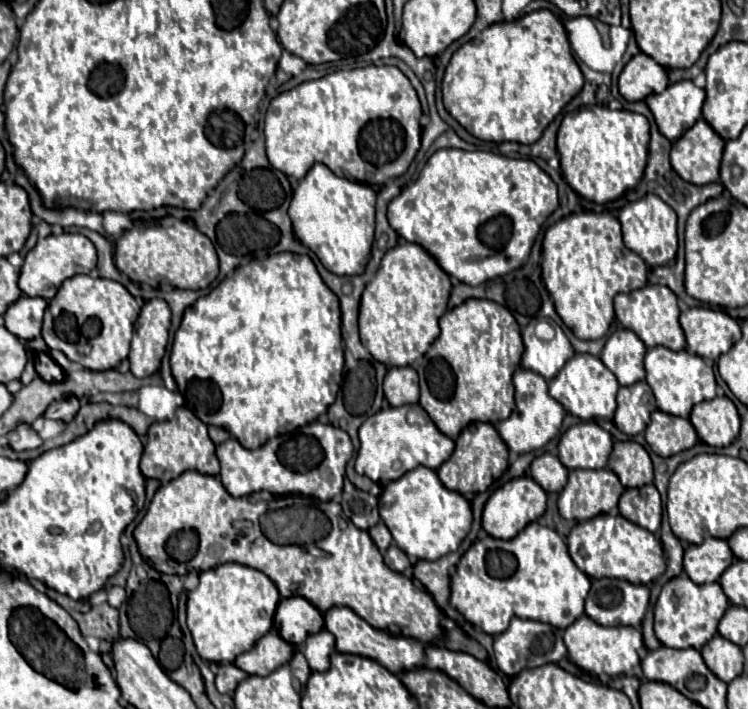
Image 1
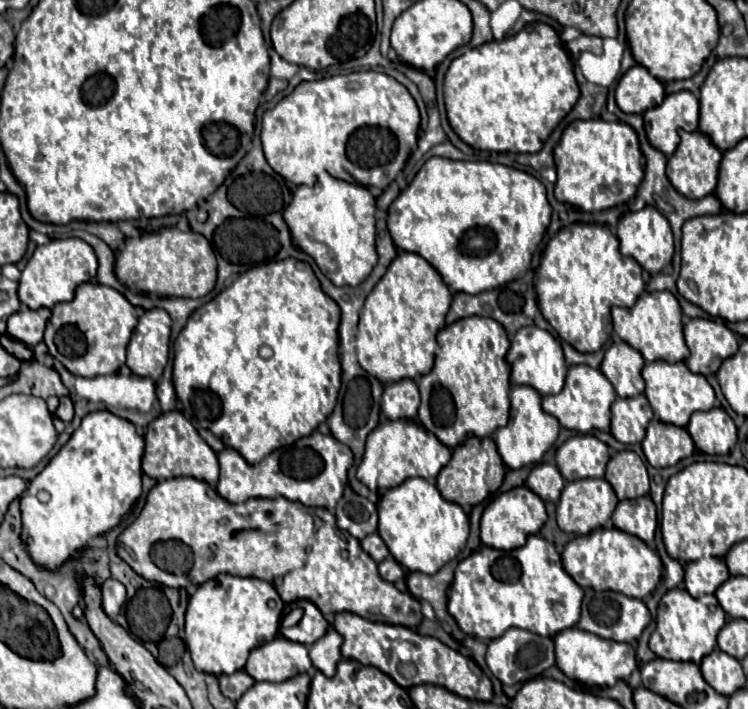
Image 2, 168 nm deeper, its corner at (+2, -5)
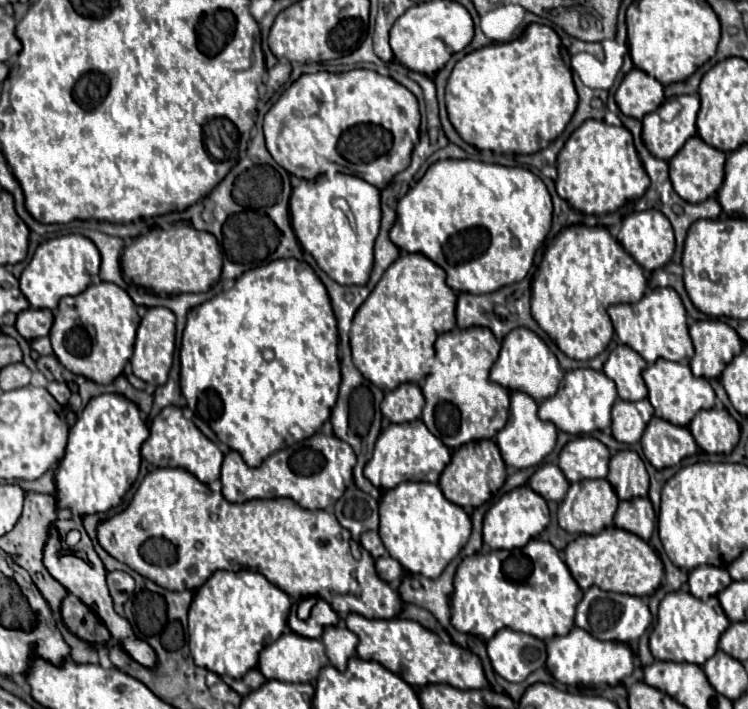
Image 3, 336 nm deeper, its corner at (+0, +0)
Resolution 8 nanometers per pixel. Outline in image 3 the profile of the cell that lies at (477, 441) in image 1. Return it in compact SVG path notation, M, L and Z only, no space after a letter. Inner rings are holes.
M476 440L476 442L468 442L460 448L454 450L452 454L452 462L444 468L442 476L440 476L440 488L444 492L444 496L466 508L466 506L480 506L486 500L492 498L492 494L496 494L496 490L500 490L500 486L506 480L506 464L502 460L502 454L496 446L494 440Z

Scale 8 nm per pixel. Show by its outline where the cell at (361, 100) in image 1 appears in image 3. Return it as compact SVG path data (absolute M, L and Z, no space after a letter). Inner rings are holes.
M355 68L342 74L302 74L264 116L264 136L272 158L298 178L312 180L332 162L340 172L358 176L382 190L398 172L410 166L412 148L420 138L420 110L416 96L406 86L374 70Z

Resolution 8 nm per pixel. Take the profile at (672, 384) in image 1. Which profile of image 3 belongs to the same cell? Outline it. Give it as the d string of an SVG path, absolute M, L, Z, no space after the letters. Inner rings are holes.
M656 360L642 372L642 378L648 386L648 400L656 410L658 418L674 422L676 426L688 426L698 410L712 408L716 402L716 394L706 378L696 378L686 362L670 362Z

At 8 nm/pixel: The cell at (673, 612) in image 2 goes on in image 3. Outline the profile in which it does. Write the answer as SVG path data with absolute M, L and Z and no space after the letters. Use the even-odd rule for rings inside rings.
M676 590L662 598L658 610L658 624L650 634L650 650L656 660L672 660L672 662L690 662L704 666L704 662L716 652L722 630L730 626L726 612L722 610L716 596L700 600L690 592Z

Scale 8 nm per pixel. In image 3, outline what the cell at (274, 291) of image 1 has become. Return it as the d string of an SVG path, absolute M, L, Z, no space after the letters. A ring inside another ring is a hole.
M286 258L252 268L230 290L220 292L188 314L180 344L182 394L190 410L210 424L220 442L238 450L248 466L260 466L272 452L316 434L330 418L338 386L338 328L330 296L312 266L302 260ZM266 348L274 350L270 362L262 358Z

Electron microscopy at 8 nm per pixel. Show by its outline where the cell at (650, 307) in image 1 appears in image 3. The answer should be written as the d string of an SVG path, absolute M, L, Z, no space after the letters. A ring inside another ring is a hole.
M654 288L640 302L610 306L608 314L612 318L620 342L636 350L650 364L658 358L684 362L694 356L694 346L688 336L686 310L674 288Z

